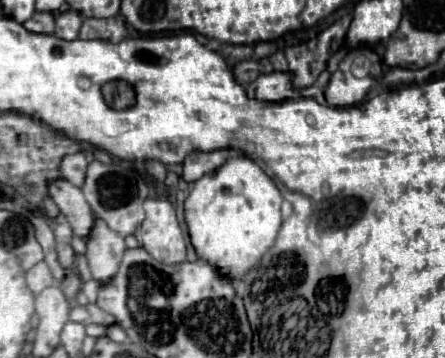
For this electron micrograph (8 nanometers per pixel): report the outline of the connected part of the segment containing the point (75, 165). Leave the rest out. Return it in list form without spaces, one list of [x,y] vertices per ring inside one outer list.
[[[78,152],[78,154],[66,156],[66,158],[62,160],[62,166],[60,166],[62,178],[68,180],[70,184],[82,188],[82,182],[86,180],[86,166],[88,166],[88,158],[86,158],[86,154]]]

